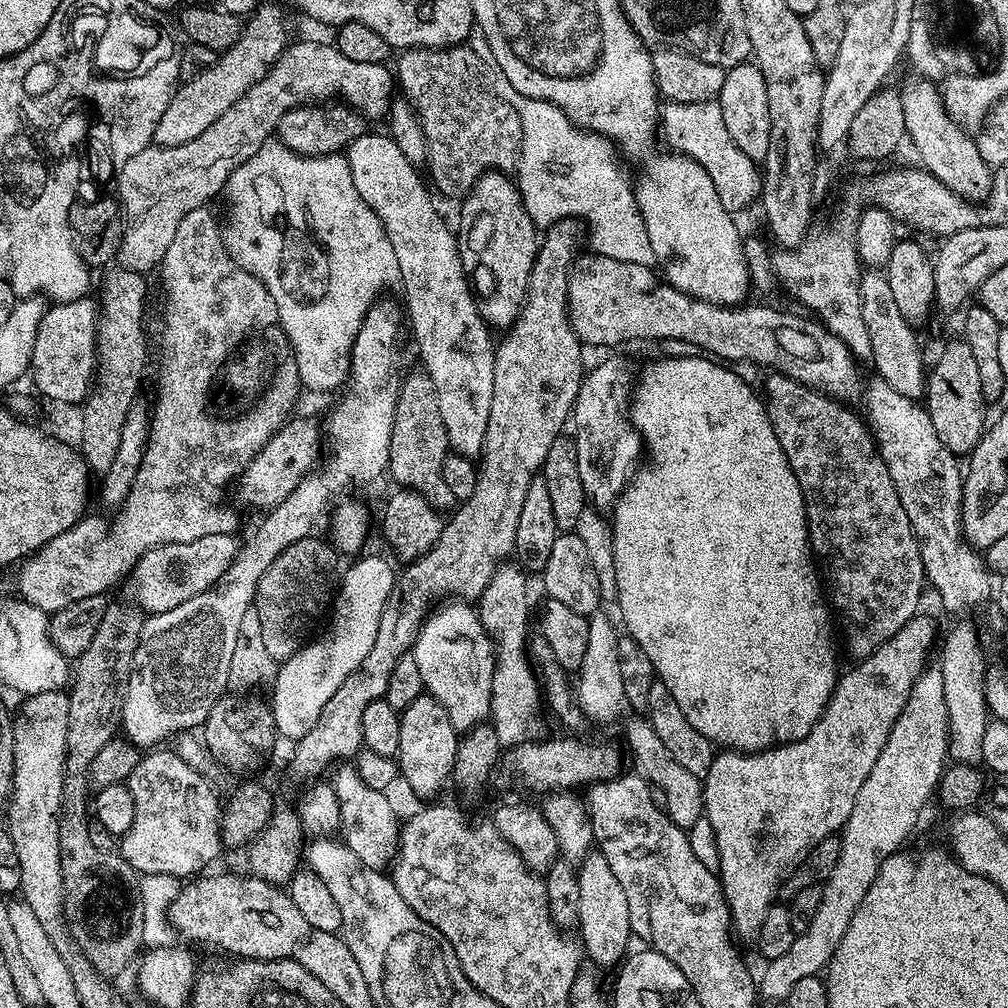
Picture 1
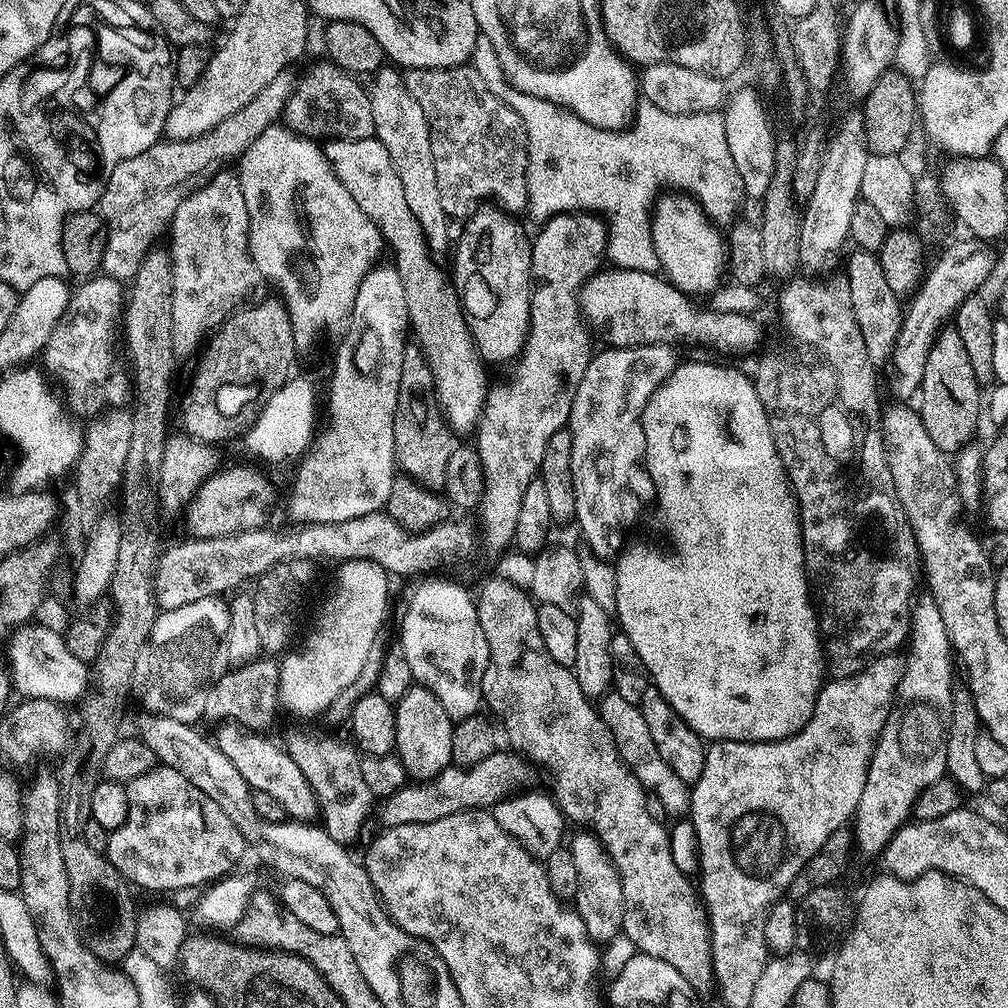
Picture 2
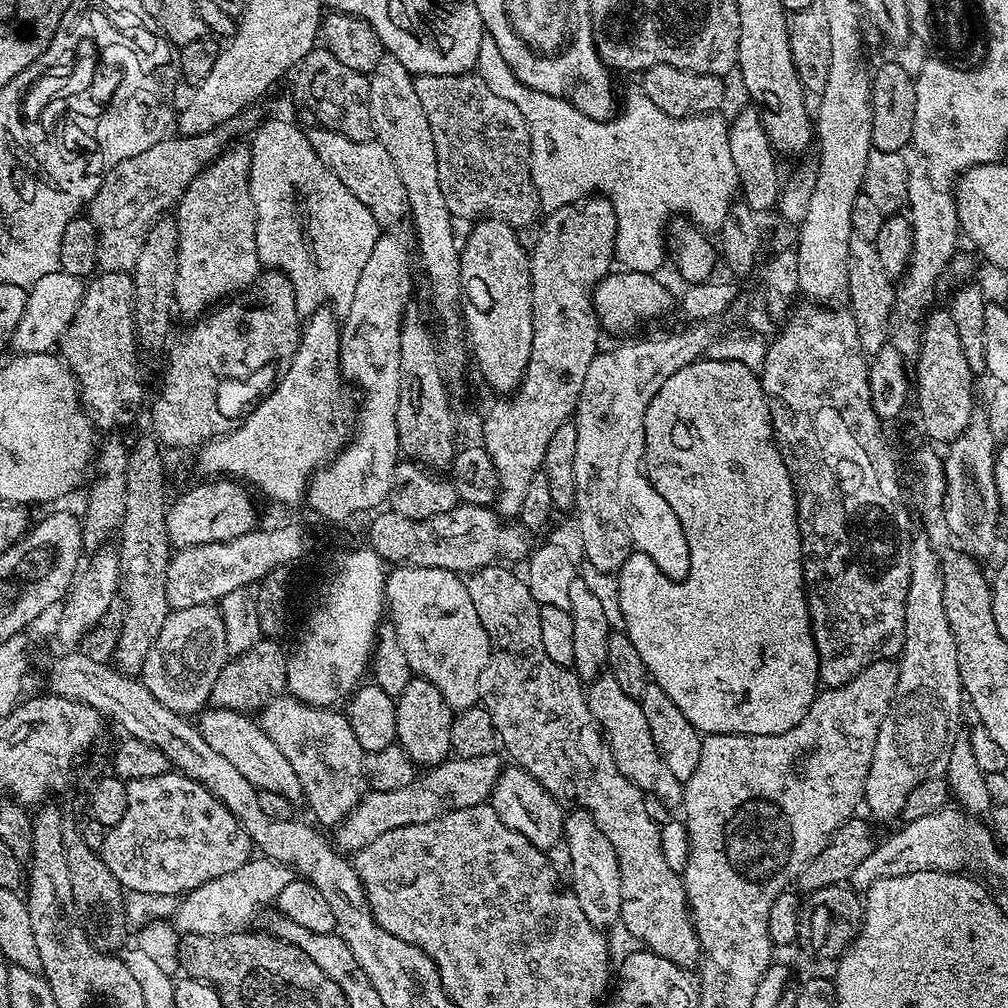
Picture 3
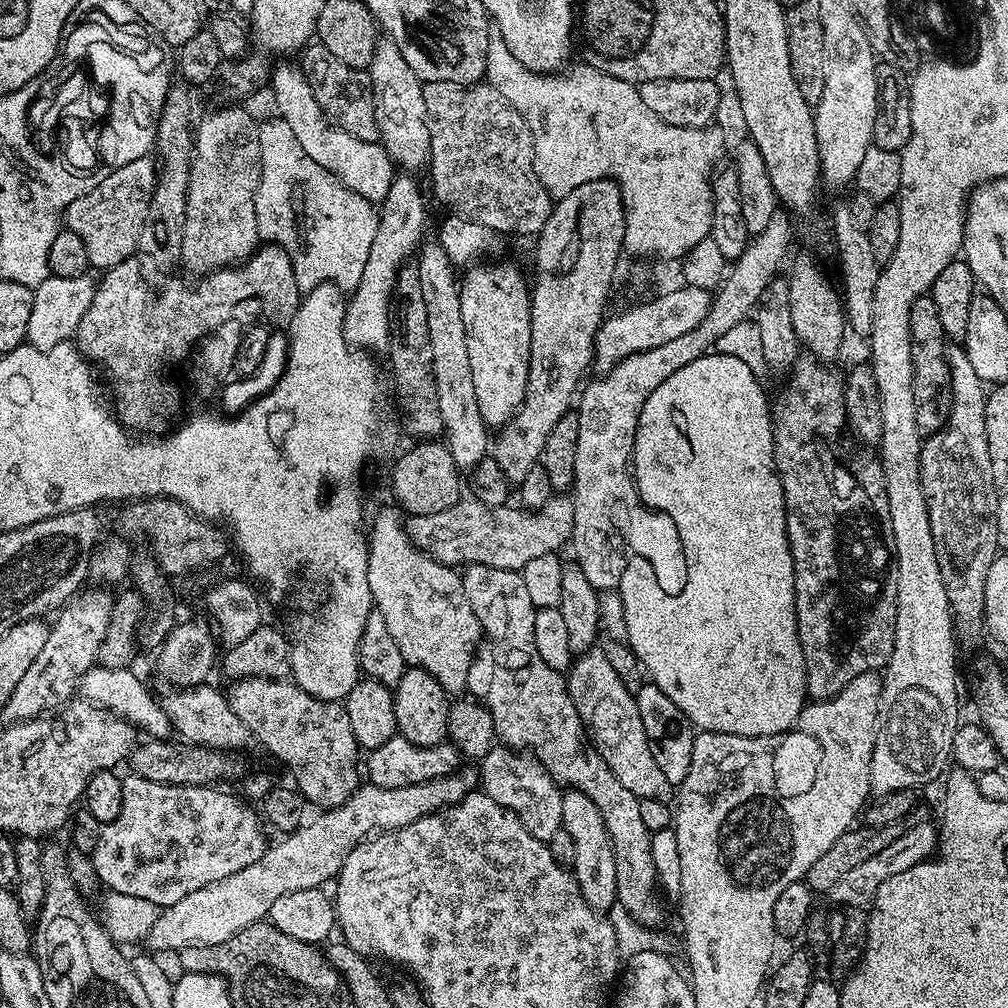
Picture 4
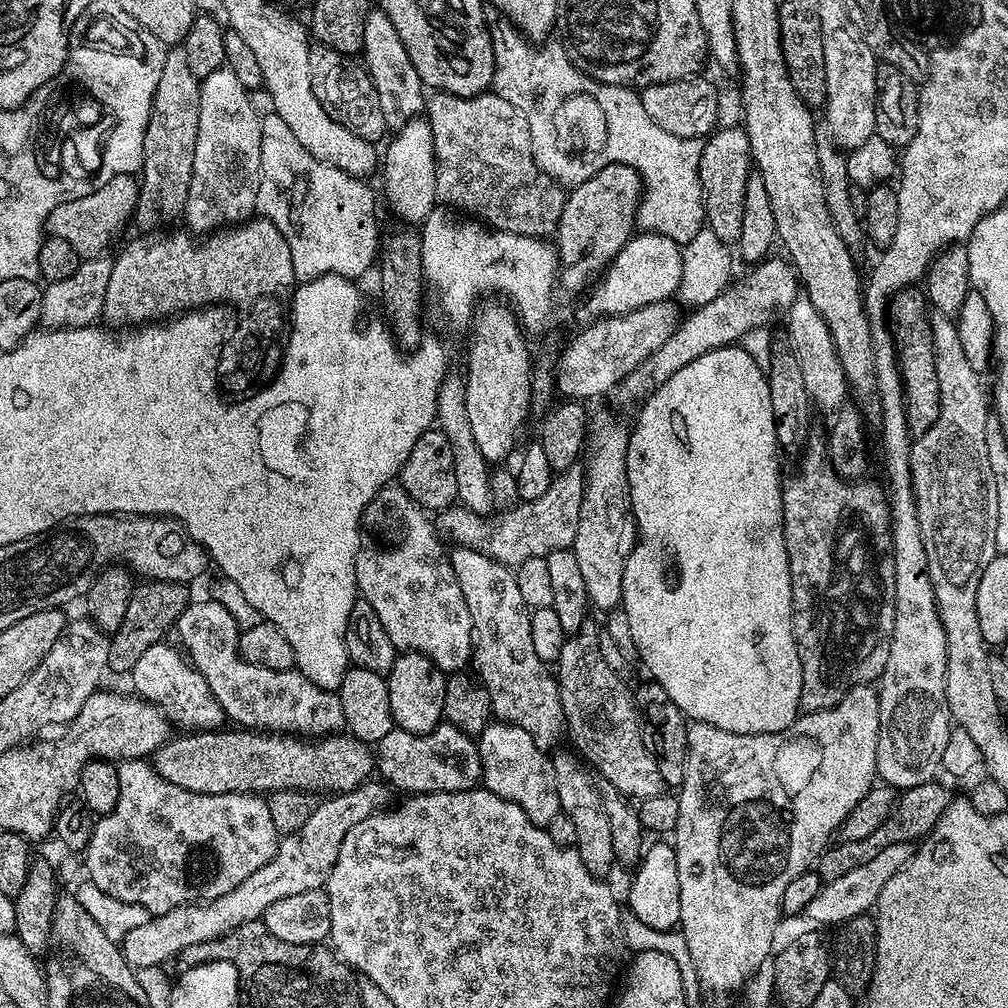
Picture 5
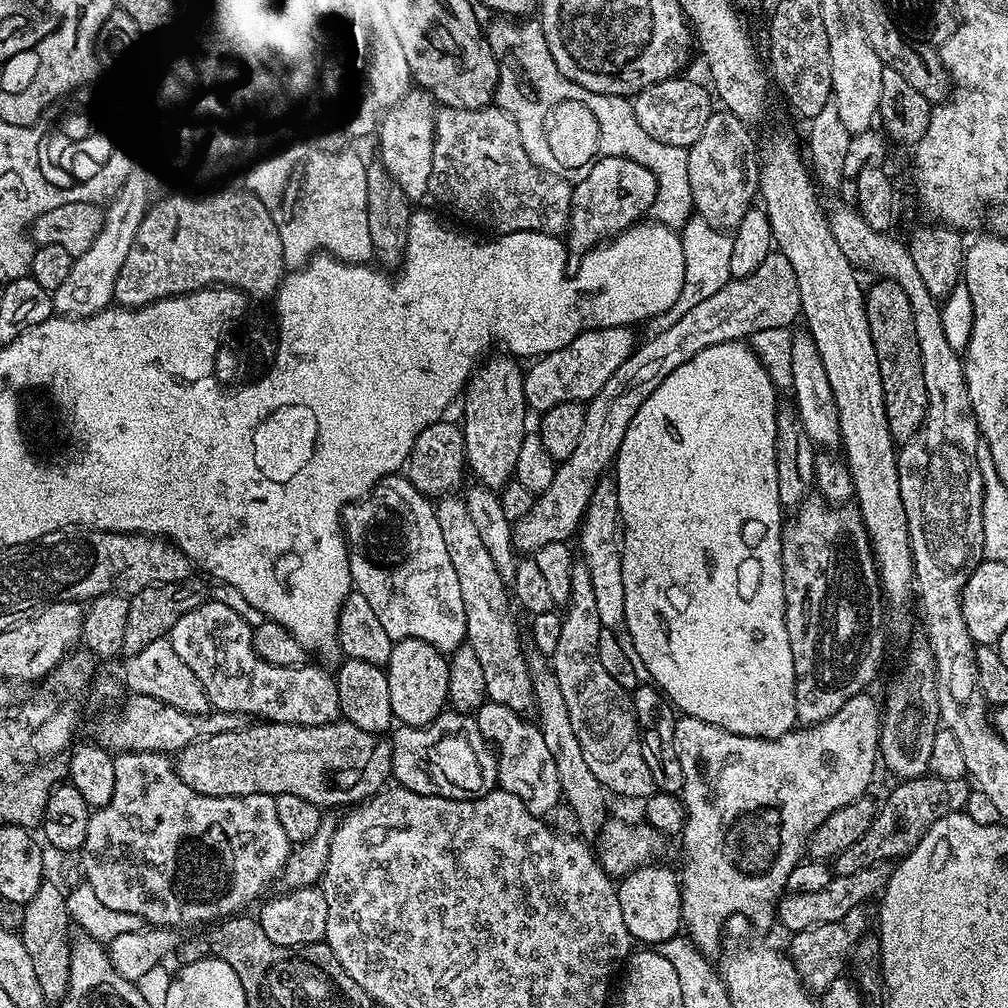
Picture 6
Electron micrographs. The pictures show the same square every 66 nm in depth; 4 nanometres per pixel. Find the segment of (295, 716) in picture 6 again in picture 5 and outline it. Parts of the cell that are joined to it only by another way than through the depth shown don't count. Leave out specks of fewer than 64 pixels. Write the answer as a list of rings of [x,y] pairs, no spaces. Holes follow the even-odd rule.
[[[205,598],[197,602],[189,603],[188,609],[176,619],[175,631],[180,632],[179,643],[186,653],[187,659],[193,668],[196,668],[206,678],[206,686],[218,698],[218,706],[222,706],[225,717],[232,720],[233,725],[244,730],[259,730],[261,732],[279,732],[303,736],[305,738],[319,738],[339,733],[345,727],[342,714],[342,702],[336,692],[322,690],[322,686],[314,686],[310,678],[306,678],[295,670],[274,670],[266,666],[254,665],[241,659],[237,652],[237,644],[240,641],[241,629],[234,622],[234,618],[226,606],[222,606],[217,600]]]

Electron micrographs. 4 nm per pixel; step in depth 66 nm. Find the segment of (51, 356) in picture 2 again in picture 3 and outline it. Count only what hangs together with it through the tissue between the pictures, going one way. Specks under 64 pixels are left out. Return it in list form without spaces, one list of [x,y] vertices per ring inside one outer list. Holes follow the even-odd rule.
[[[103,272],[95,275],[87,283],[74,318],[58,343],[59,359],[75,376],[79,391],[88,392],[86,415],[89,423],[97,429],[114,428],[132,421],[144,396],[132,300],[133,284],[129,273]]]

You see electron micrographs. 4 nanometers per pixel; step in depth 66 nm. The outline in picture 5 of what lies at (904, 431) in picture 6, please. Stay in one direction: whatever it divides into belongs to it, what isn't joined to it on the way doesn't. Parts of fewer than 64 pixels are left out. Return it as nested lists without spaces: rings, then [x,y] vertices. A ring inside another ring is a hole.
[[[919,287],[904,288],[890,301],[886,313],[890,321],[892,342],[896,345],[896,361],[900,363],[900,374],[904,378],[904,409],[906,422],[913,437],[926,434],[938,418],[940,391],[938,374],[934,370],[934,350],[932,349],[932,322],[930,308]]]

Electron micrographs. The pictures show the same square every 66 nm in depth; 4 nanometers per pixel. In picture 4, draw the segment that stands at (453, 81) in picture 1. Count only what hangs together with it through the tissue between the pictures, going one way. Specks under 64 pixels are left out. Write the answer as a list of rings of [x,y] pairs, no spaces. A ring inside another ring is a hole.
[[[427,82],[422,90],[426,102],[426,122],[430,130],[430,173],[432,192],[455,215],[473,220],[492,229],[493,233],[509,232],[512,236],[540,235],[546,218],[550,218],[554,197],[542,186],[534,170],[534,150],[530,126],[487,82],[455,84],[454,82]]]

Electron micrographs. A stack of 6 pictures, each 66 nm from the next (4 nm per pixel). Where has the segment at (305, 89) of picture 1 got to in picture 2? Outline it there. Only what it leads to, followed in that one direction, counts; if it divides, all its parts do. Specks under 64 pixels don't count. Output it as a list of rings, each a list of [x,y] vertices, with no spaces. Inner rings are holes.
[[[284,71],[266,86],[252,99],[238,110],[238,114],[230,114],[214,130],[202,134],[198,138],[189,140],[169,140],[156,143],[148,150],[137,154],[134,158],[128,158],[126,161],[120,161],[114,168],[107,173],[104,182],[104,193],[100,200],[98,212],[106,221],[106,246],[104,252],[104,261],[102,265],[103,275],[110,276],[121,282],[130,282],[138,274],[138,268],[142,266],[148,252],[157,247],[160,235],[167,233],[170,228],[172,215],[182,206],[184,199],[192,192],[203,187],[208,183],[217,172],[227,169],[228,164],[244,155],[244,151],[251,146],[272,124],[277,123],[283,117],[284,107],[294,91],[294,79],[292,80],[291,71]]]

